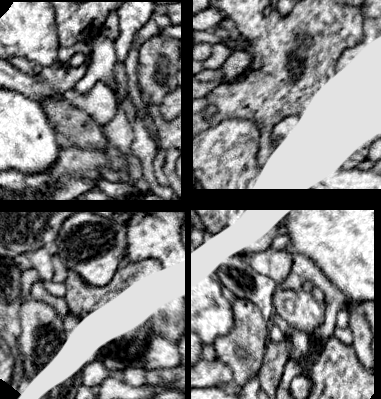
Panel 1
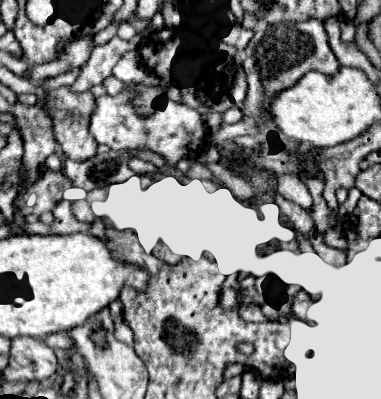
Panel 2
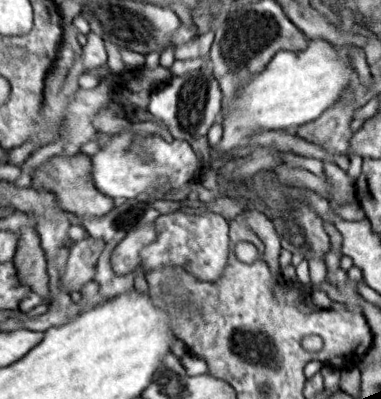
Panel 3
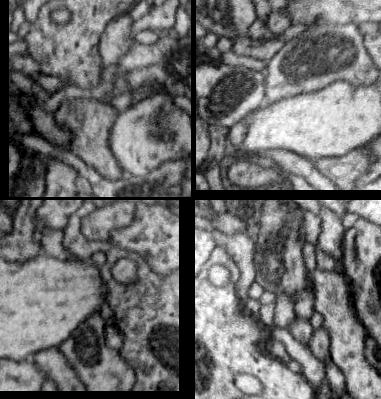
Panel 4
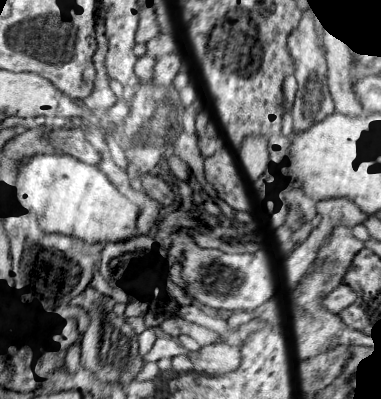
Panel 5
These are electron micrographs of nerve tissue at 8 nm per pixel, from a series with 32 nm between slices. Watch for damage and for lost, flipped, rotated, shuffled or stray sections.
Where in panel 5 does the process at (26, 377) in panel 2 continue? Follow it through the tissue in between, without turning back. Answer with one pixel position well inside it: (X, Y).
(377, 93)

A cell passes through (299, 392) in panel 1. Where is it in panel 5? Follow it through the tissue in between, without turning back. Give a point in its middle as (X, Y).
(339, 299)

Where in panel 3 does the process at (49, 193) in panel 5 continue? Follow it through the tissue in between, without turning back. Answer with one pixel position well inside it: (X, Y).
(297, 86)

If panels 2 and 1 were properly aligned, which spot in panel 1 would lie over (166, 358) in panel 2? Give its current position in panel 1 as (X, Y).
(315, 56)

